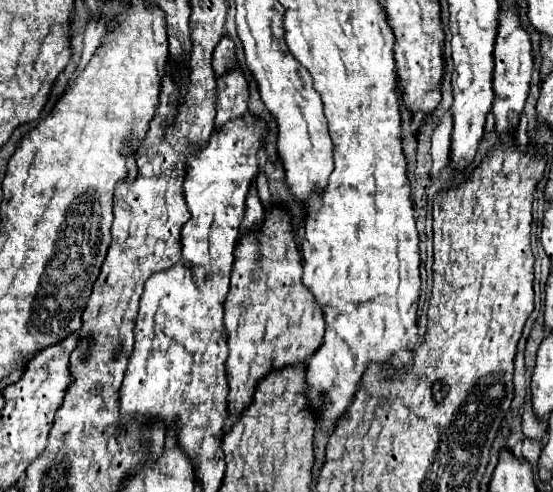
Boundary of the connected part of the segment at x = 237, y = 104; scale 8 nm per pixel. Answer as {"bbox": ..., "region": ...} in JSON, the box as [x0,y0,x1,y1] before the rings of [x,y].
{"bbox":[216,70,248,130],"region":[[[230,70],[224,76],[218,78],[218,100],[216,100],[216,124],[218,130],[226,122],[234,118],[242,118],[248,110],[248,84],[242,76],[242,72]]]}

